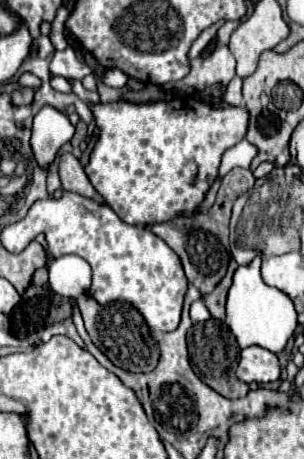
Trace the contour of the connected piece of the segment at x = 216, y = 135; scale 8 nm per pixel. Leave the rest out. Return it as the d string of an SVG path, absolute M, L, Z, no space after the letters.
M190 97L184 101L154 101L154 103L96 103L90 105L100 129L98 143L86 165L96 191L106 199L108 207L130 225L148 225L176 217L178 213L194 213L200 207L204 193L218 175L222 153L244 139L246 135L246 109L228 107L218 109L202 99Z

